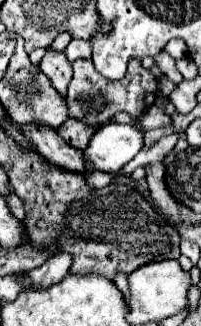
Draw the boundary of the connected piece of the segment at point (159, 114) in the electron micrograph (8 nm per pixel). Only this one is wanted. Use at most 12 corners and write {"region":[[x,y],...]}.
{"region":[[158,96],[140,118],[145,131],[172,125],[162,109],[170,103]]}

